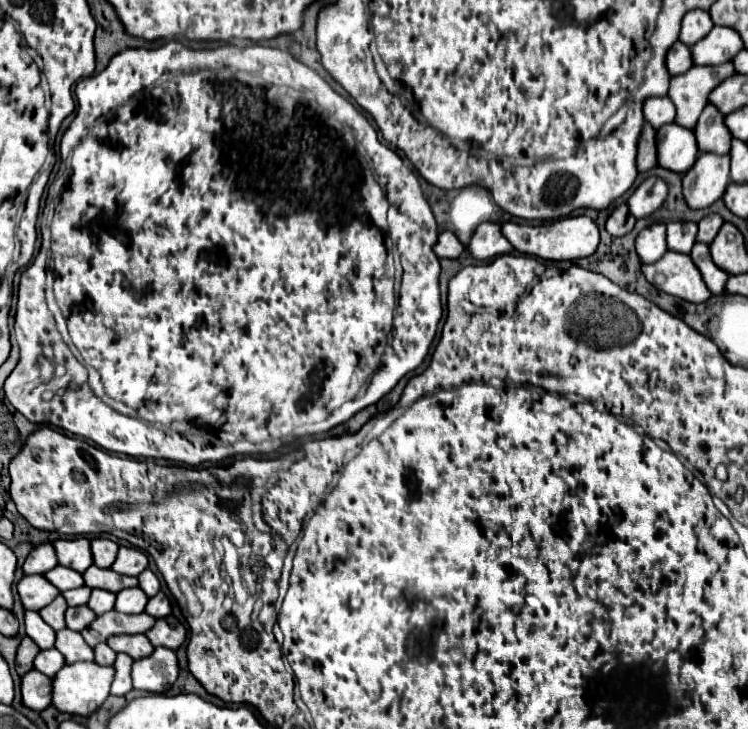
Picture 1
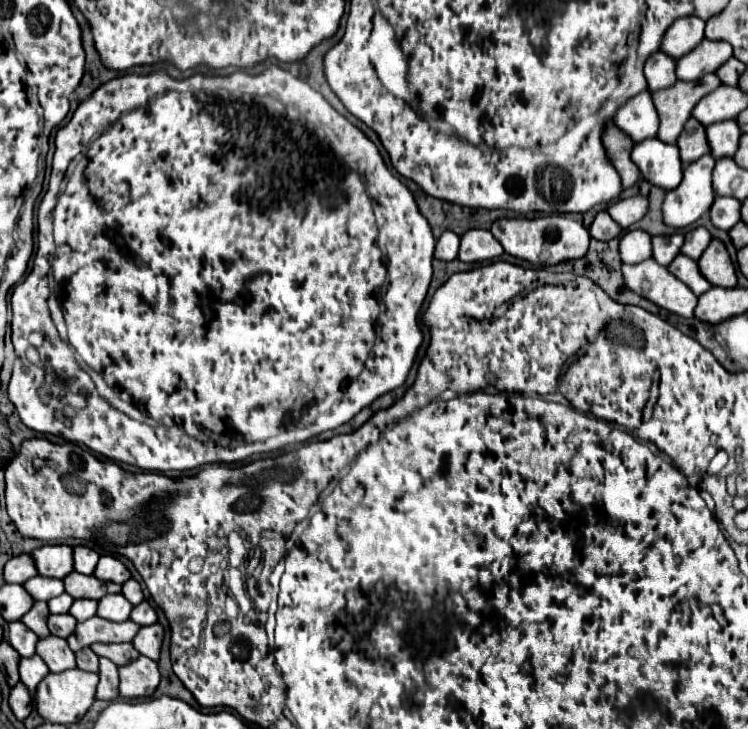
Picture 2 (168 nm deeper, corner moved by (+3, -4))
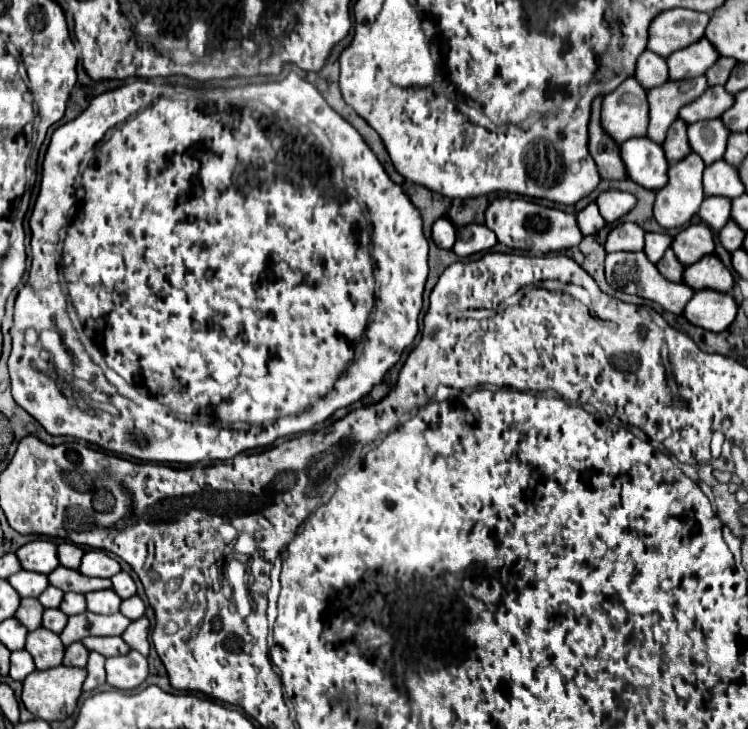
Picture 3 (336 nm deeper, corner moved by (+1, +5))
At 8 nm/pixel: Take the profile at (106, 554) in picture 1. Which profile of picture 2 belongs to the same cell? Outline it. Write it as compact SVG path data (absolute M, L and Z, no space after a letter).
M74 547L74 571L92 575L94 565L98 563L98 553L90 547Z

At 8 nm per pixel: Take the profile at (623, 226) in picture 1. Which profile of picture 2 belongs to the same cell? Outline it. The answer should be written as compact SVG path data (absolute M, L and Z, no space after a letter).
M600 211L590 225L590 237L598 239L598 241L610 241L610 239L618 237L620 231L622 231L620 225L606 211Z

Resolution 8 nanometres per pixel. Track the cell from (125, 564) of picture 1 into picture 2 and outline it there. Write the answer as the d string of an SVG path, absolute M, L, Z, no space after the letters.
M104 555L98 559L98 565L94 569L94 577L108 583L124 583L130 579L130 571L124 567L124 563L118 557Z

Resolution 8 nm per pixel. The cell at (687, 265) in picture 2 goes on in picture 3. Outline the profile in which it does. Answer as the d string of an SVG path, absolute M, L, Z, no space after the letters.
M672 248L666 250L666 254L662 256L662 260L656 264L658 270L672 282L684 282L684 264L680 264L680 260L676 258L676 254L672 252Z

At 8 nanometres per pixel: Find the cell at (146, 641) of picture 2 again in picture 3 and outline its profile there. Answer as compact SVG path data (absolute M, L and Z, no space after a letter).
M146 616L134 620L126 628L126 632L122 634L122 638L128 642L128 646L132 650L138 650L140 654L148 656L148 652L150 652L150 620Z

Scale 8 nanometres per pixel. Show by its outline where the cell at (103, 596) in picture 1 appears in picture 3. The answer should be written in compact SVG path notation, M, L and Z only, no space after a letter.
M68 592L68 594L64 594L64 602L60 604L60 610L66 612L68 616L84 612L84 610L86 610L84 594L78 594L78 592Z

